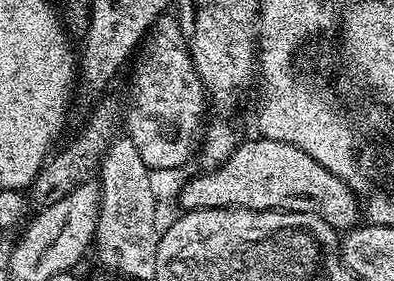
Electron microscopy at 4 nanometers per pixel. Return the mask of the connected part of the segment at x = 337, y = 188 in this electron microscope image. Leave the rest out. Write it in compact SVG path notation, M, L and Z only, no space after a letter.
M258 136L256 140L242 140L238 144L237 150L220 167L203 171L199 177L191 178L181 189L182 206L180 208L185 211L190 209L276 209L278 213L306 213L307 215L315 215L319 219L323 219L323 223L327 223L338 231L348 231L358 224L359 202L357 196L354 195L352 187L342 177L331 175L331 171L327 171L327 167L323 167L323 163L315 163L315 159L311 159L311 155L307 155L307 151L299 151L299 147L291 147L291 143L279 143L263 136Z

